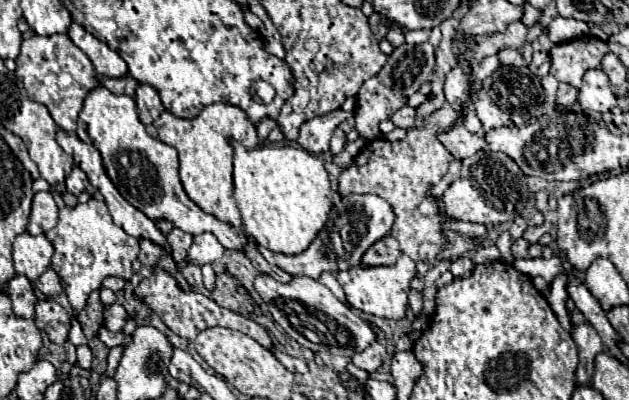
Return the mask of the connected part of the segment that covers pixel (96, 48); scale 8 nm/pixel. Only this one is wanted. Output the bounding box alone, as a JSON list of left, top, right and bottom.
[68,23,128,79]

